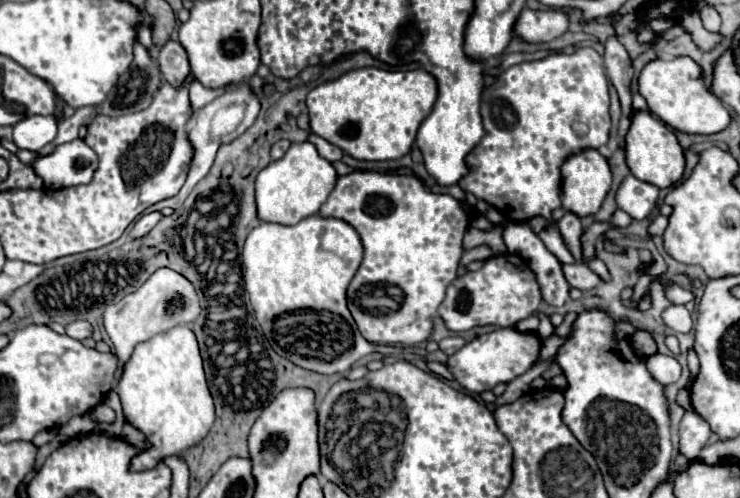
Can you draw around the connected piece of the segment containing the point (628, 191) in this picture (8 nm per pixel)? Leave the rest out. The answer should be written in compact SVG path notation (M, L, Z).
M628 176L616 194L616 202L618 208L628 212L634 220L646 220L658 204L658 194L660 190L656 186Z

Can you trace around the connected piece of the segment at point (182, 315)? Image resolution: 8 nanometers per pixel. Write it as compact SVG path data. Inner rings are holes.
M158 268L136 292L126 294L120 302L106 306L104 310L104 328L114 344L114 352L118 358L118 370L116 370L116 382L122 376L122 368L126 360L130 358L134 346L138 342L150 340L158 332L166 332L178 324L188 324L194 322L200 314L200 300L196 294L196 288L188 278L184 278L180 272L172 268ZM176 300L180 304L176 304ZM168 304L172 304L170 314L168 314Z

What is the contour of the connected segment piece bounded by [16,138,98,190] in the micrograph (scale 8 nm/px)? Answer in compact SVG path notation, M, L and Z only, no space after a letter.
M80 138L58 146L50 156L38 156L30 150L18 150L16 156L24 164L32 164L34 170L44 178L44 186L54 190L88 184L94 168L98 166L96 152Z

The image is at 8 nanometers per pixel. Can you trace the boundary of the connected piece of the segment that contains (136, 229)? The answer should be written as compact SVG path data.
M150 212L150 214L144 214L144 216L140 216L138 220L136 220L136 224L132 226L132 230L130 230L130 236L134 238L134 240L138 240L138 238L144 238L158 222L160 222L160 218L162 218L162 214L160 212Z

